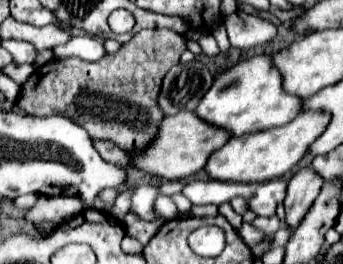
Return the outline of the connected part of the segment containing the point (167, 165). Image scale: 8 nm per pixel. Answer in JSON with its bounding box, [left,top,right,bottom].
[129,112,231,180]

